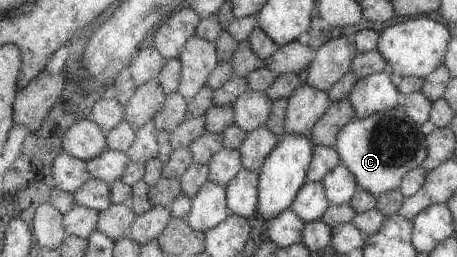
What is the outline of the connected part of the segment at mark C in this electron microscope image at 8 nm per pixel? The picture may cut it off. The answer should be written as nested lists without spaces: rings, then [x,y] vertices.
[[[396,105],[389,110],[373,113],[365,118],[356,118],[345,123],[336,134],[333,148],[339,163],[353,176],[358,188],[373,196],[396,190],[402,176],[426,157],[424,135],[419,125]]]

